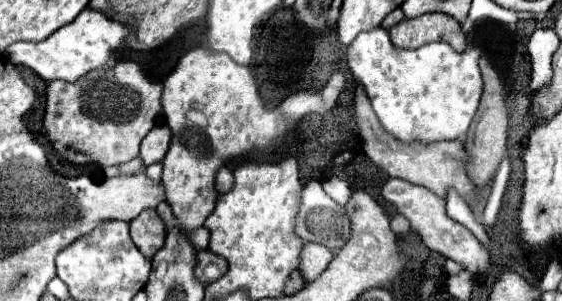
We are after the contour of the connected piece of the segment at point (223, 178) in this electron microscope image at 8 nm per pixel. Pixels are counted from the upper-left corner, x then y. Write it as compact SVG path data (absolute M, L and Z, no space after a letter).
M227 167L219 169L219 173L217 173L217 187L221 189L221 193L231 191L231 187L233 187L233 173L231 173L231 169L227 169Z

